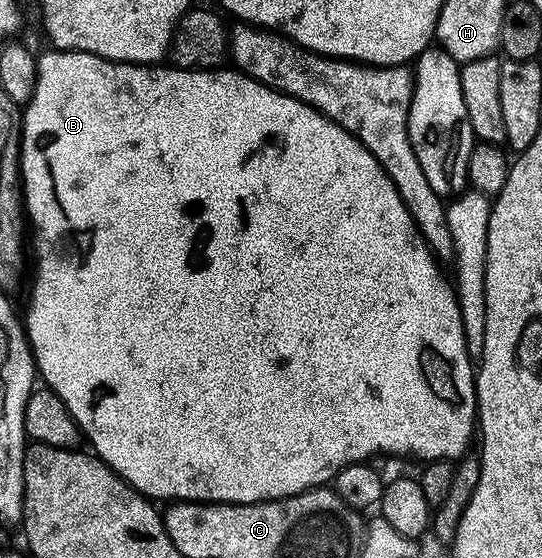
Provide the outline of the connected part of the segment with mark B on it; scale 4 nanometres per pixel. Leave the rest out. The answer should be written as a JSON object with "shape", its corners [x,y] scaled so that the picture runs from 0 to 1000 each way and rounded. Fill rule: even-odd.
{"shape":[[[157,91],[94,97],[101,99],[87,99],[70,108],[65,163],[39,206],[39,333],[46,385],[61,409],[61,421],[65,414],[65,443],[72,448],[72,466],[65,471],[65,502],[57,507],[57,538],[50,543],[46,591],[77,685],[81,679],[87,685],[81,688],[98,704],[105,704],[105,711],[113,711],[124,738],[144,762],[151,785],[168,792],[166,806],[183,817],[188,830],[207,837],[247,880],[260,882],[280,898],[308,894],[306,898],[334,901],[496,901],[609,867],[624,844],[648,830],[683,824],[683,815],[768,815],[779,826],[845,826],[863,814],[862,799],[867,797],[869,785],[875,789],[880,780],[880,665],[858,618],[847,538],[839,532],[834,509],[817,502],[795,444],[769,419],[766,394],[751,378],[751,366],[736,351],[727,324],[714,315],[712,303],[692,287],[688,274],[681,274],[681,267],[666,260],[662,249],[646,242],[635,228],[622,226],[613,213],[601,213],[581,192],[434,124],[339,124],[336,118],[210,113],[205,106],[188,106]]]}

